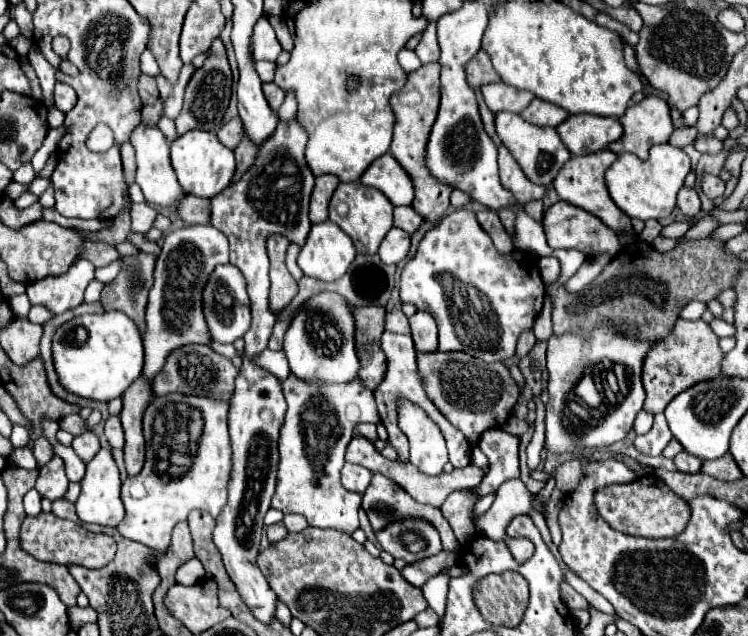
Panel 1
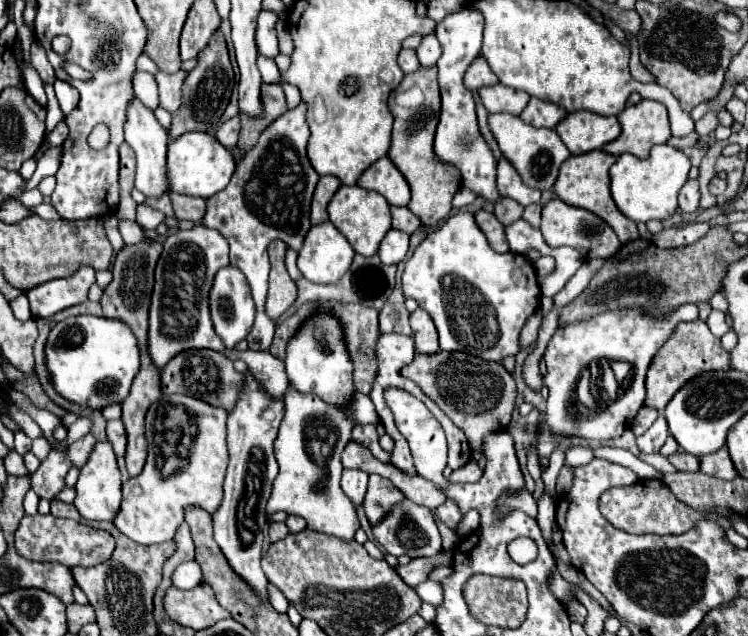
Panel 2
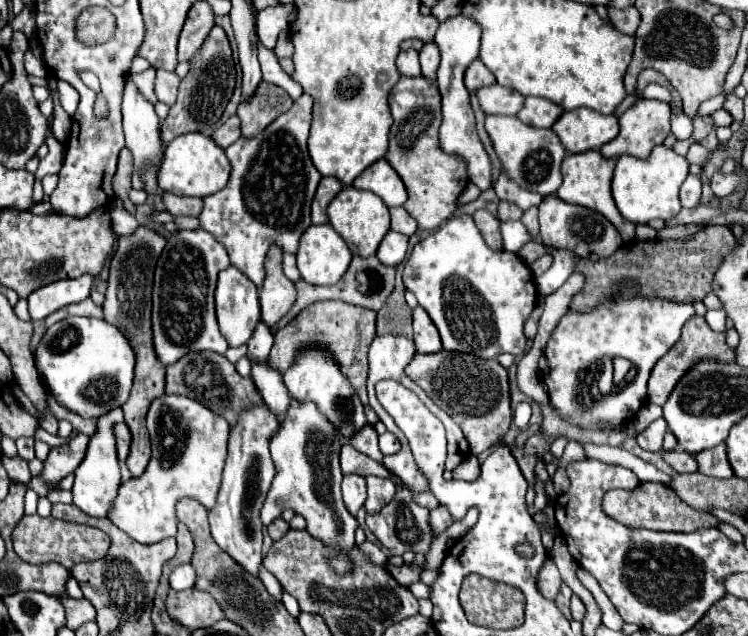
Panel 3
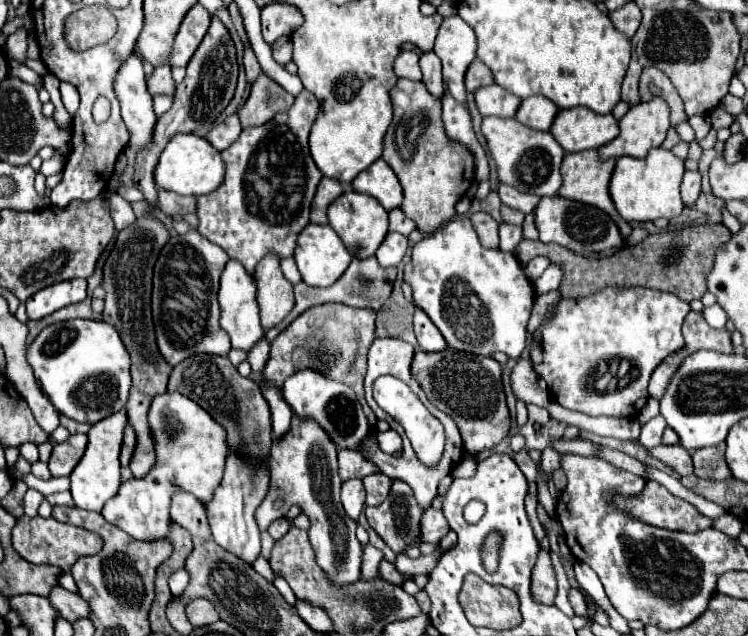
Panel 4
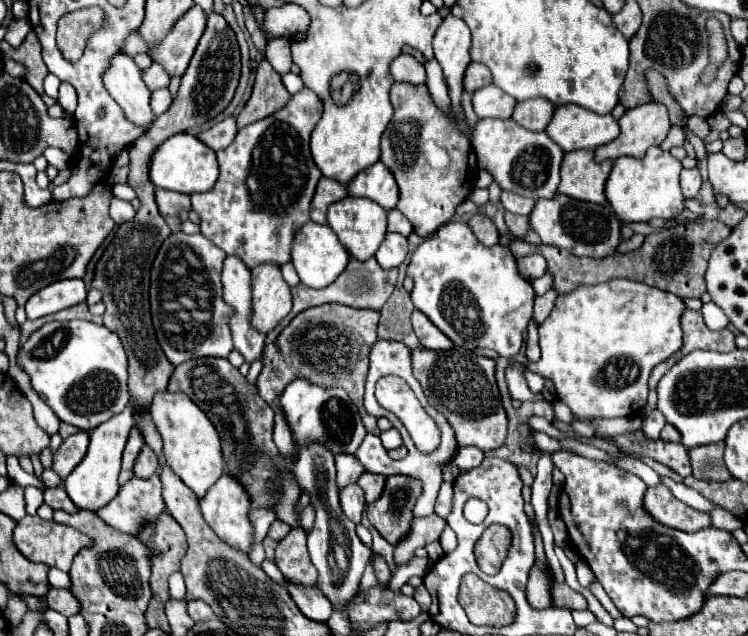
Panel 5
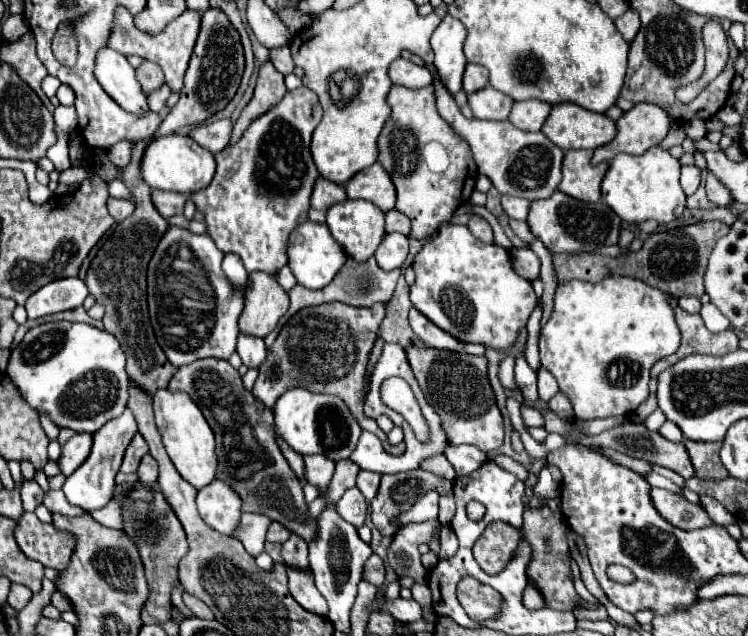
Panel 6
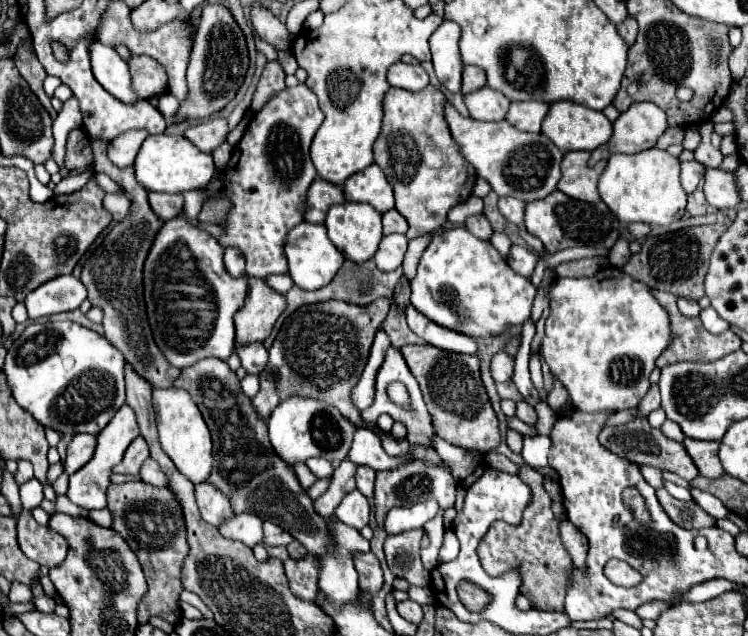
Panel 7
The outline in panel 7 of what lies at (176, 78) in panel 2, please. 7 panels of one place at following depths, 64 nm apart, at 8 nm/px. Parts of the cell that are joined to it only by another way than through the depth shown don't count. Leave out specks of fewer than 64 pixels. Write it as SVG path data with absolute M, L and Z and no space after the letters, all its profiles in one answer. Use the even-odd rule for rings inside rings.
M130 54L130 58L126 60L128 68L130 68L130 76L132 76L132 90L148 100L154 96L160 96L166 92L168 88L168 74L164 70L164 66L160 66L154 58L146 56L146 54Z

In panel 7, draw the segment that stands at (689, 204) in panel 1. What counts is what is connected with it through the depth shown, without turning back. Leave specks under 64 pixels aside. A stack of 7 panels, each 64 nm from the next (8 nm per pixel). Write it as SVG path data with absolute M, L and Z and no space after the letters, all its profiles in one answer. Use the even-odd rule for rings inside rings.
M692 160L692 162L682 162L682 176L680 176L680 180L682 180L682 186L684 186L684 190L686 190L688 194L692 194L692 192L696 190L696 186L698 186L698 182L702 180L704 172L706 172L706 166L702 166L702 164L696 162L696 160Z

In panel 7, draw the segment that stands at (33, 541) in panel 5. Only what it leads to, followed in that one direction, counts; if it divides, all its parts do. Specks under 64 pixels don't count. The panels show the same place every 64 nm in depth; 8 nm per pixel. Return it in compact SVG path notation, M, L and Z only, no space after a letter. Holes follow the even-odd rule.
M22 512L18 518L18 544L30 560L48 568L58 566L68 550L66 540L48 526L38 526L30 512Z

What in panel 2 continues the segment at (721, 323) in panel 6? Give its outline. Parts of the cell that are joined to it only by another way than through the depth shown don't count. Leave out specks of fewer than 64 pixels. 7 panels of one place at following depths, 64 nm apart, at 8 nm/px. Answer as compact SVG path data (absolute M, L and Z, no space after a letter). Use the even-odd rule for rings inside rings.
M712 310L710 316L708 316L708 326L712 330L712 334L716 334L716 337L721 338L731 327L726 323L726 314L720 312L720 310Z

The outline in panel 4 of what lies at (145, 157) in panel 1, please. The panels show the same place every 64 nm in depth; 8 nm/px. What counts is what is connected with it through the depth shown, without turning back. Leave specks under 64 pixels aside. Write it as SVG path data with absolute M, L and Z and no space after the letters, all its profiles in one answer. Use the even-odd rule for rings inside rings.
M130 54L118 68L116 76L114 76L114 94L122 106L122 118L130 130L130 142L126 146L126 156L128 156L128 166L124 168L120 182L126 186L132 186L132 172L134 172L134 156L136 152L146 146L152 140L152 130L156 124L156 114L152 110L152 94L146 88L146 80L144 80L144 70L142 70L142 62L136 54Z

